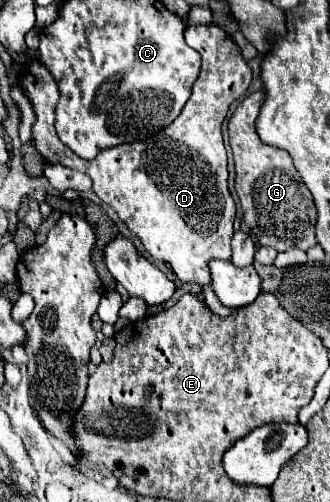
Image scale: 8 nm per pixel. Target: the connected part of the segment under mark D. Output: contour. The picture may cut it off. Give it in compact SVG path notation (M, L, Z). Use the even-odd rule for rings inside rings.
M202 24L202 26L188 26L184 32L186 44L200 52L202 56L202 70L198 80L194 82L192 96L182 108L180 116L160 134L142 140L142 142L130 142L114 148L106 148L106 152L98 154L94 160L82 160L66 144L62 144L54 130L54 106L58 100L58 86L54 78L50 76L48 68L42 66L40 60L34 60L34 64L22 64L20 66L20 88L28 96L34 112L36 122L32 126L32 144L48 164L62 164L72 170L84 172L92 180L92 192L106 204L110 204L120 220L130 228L134 236L142 242L146 252L172 266L174 274L180 282L194 282L194 284L210 284L210 270L208 260L222 258L230 260L230 240L232 240L232 222L236 214L236 204L228 192L228 170L226 170L226 148L222 142L222 122L226 118L226 112L230 104L244 96L248 90L248 84L252 80L252 70L242 58L240 48L234 44L234 40L220 30L216 24Z

